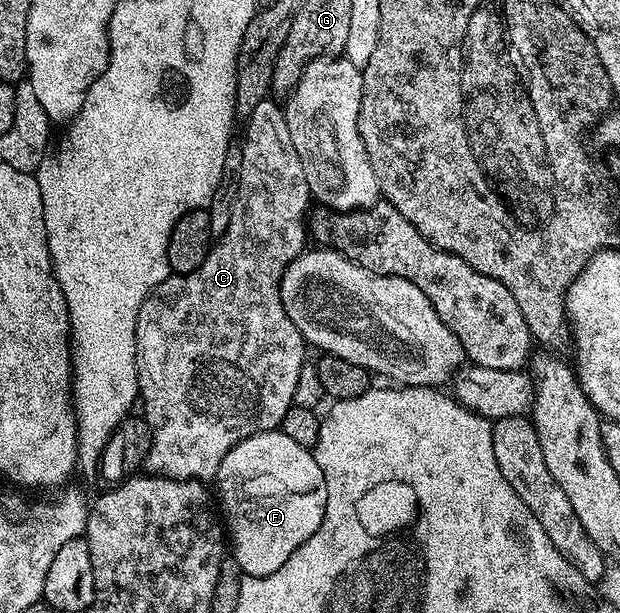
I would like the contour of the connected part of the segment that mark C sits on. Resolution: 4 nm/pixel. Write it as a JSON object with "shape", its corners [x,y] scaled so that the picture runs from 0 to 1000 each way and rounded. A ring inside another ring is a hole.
{"shape":[[[432,162],[415,168],[415,175],[408,175],[408,181],[395,194],[398,212],[392,217],[392,230],[389,228],[392,246],[389,285],[376,331],[376,357],[369,364],[369,370],[360,378],[358,387],[342,398],[340,413],[331,423],[331,429],[324,429],[324,436],[318,436],[318,442],[269,450],[237,480],[237,486],[231,489],[224,502],[221,533],[218,535],[218,577],[221,579],[227,667],[231,661],[232,682],[229,680],[229,685],[234,688],[235,705],[240,708],[240,724],[234,732],[235,770],[252,778],[339,786],[356,762],[356,749],[363,749],[363,742],[377,726],[416,706],[435,706],[448,701],[460,684],[460,670],[466,670],[469,662],[476,659],[479,618],[485,612],[485,599],[497,587],[498,564],[490,556],[485,540],[479,540],[479,533],[473,533],[473,520],[466,520],[466,514],[460,511],[460,501],[453,494],[453,481],[450,480],[450,457],[456,454],[463,431],[485,418],[497,405],[498,367],[495,359],[498,336],[503,333],[505,323],[495,303],[492,279],[485,279],[485,259],[479,259],[479,240],[473,240],[473,227],[466,220],[466,207],[456,178],[452,166],[448,171],[442,163]]]}

